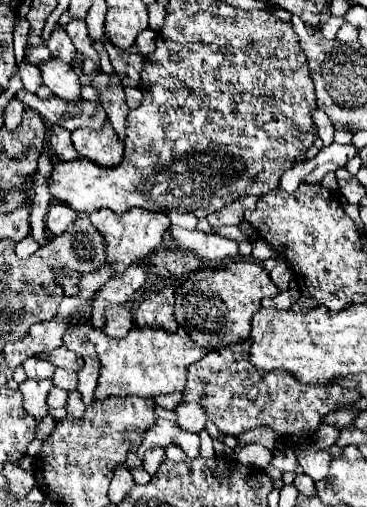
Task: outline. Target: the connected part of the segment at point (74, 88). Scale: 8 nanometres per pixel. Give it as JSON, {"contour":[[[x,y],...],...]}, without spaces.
{"contour":[[[49,59],[49,61],[35,63],[35,65],[39,67],[43,83],[53,91],[53,95],[67,99],[67,101],[79,101],[81,81],[73,65],[61,59]]]}

